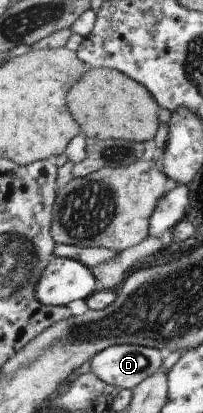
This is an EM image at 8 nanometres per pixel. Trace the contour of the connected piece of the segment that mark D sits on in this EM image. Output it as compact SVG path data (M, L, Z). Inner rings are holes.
M118 344L90 361L90 369L117 389L133 389L161 369L165 353L138 344Z

